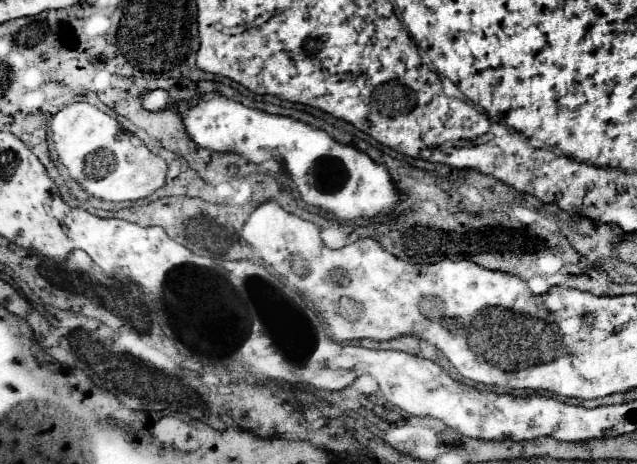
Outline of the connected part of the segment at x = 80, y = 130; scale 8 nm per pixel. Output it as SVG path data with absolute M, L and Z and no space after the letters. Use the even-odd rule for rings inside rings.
M81 101L61 109L51 121L51 137L59 161L93 197L107 201L137 201L163 187L167 163L151 153L137 135L125 131L115 117L103 113L95 105Z

